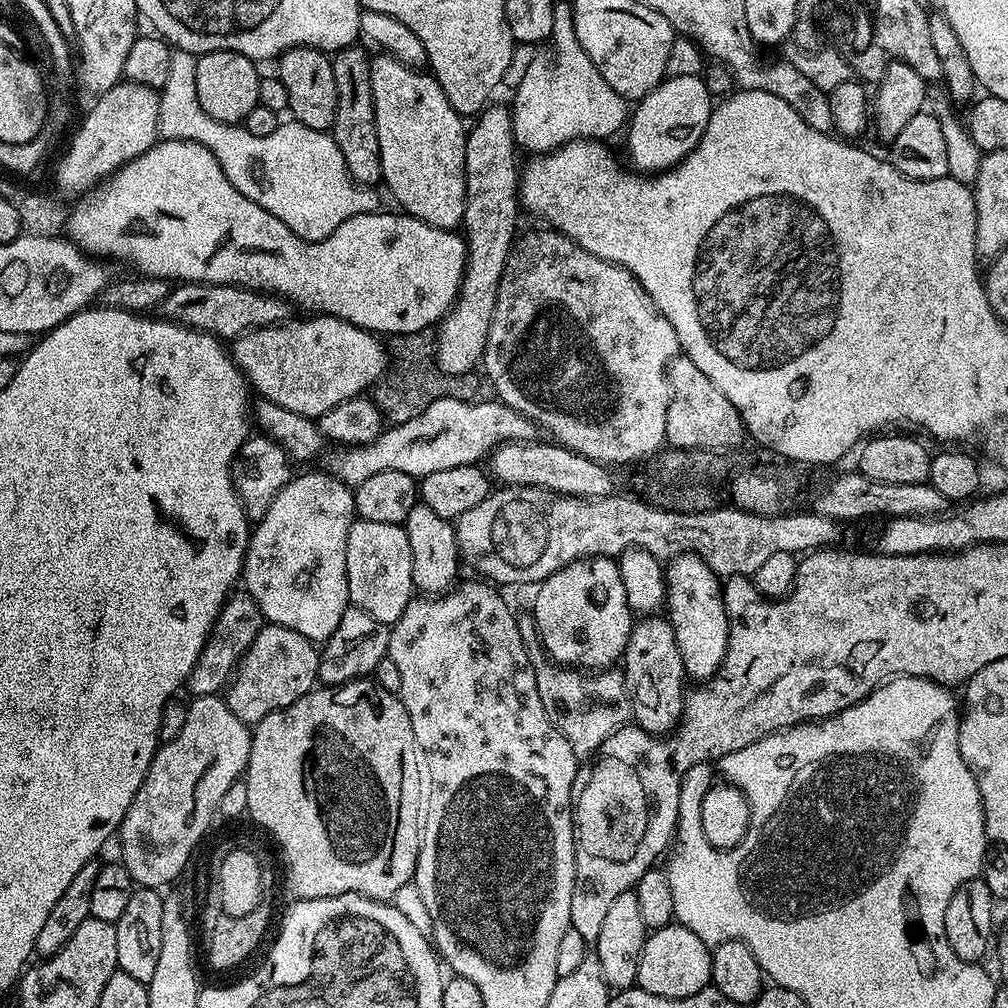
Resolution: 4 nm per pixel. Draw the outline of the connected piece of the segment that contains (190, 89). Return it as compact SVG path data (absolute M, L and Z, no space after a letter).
M179 50L172 53L170 78L160 92L160 136L163 139L189 140L204 146L210 154L214 154L226 178L234 182L243 196L250 198L250 202L258 202L262 210L272 212L278 222L290 226L290 230L304 240L325 240L327 236L334 234L337 224L346 222L346 218L377 211L376 196L372 193L375 191L371 187L357 186L354 183L346 170L342 150L338 150L334 138L328 132L310 130L295 122L280 122L272 134L258 138L240 124L223 124L210 118L210 114L202 110L202 102L198 102L196 80L200 75L196 61L197 57L193 53Z

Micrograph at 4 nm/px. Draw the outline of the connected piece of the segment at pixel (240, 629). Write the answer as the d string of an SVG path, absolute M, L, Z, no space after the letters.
M234 590L224 600L223 606L220 608L219 616L212 624L211 634L207 638L207 642L203 646L202 654L199 655L198 662L195 663L186 681L187 691L191 691L193 697L213 696L225 689L229 683L233 672L236 671L240 664L240 659L246 654L246 650L254 642L254 638L258 638L258 634L266 627L266 621L262 610L258 606L258 602L254 602L254 598L246 590Z

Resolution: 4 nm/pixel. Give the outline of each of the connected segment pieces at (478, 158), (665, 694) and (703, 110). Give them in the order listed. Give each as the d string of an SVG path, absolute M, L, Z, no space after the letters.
M492 102L475 117L474 123L476 125L473 128L471 125L467 129L464 151L466 202L462 228L466 233L468 257L464 263L460 294L452 309L440 321L435 333L434 359L440 371L451 376L461 376L473 371L483 361L488 323L492 321L494 314L498 286L508 252L518 236L518 164L516 168L515 156L518 145L512 137L512 113L505 105L503 108Z
M644 614L633 623L624 647L622 675L628 691L628 706L635 727L660 738L671 733L684 712L686 677L682 654L674 638L672 623L660 614Z
M668 76L631 109L626 124L631 167L644 174L675 168L696 149L714 107L713 93L700 76Z

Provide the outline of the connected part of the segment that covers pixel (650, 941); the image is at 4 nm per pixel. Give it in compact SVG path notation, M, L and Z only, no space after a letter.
M673 922L647 933L638 962L635 987L662 998L690 998L690 994L698 994L698 990L709 987L711 979L710 945L702 942L694 930Z

